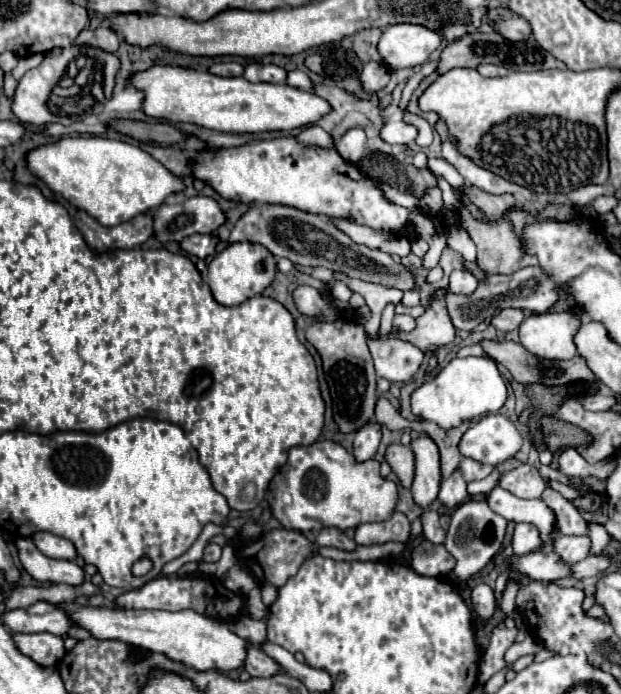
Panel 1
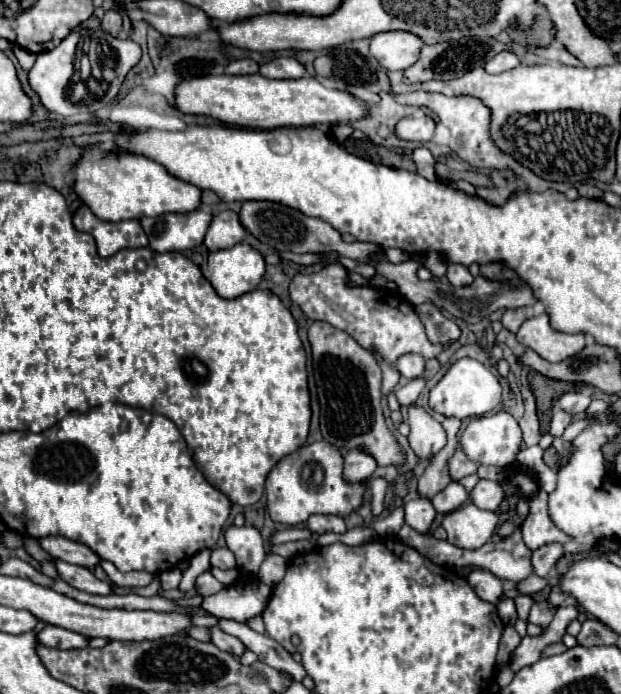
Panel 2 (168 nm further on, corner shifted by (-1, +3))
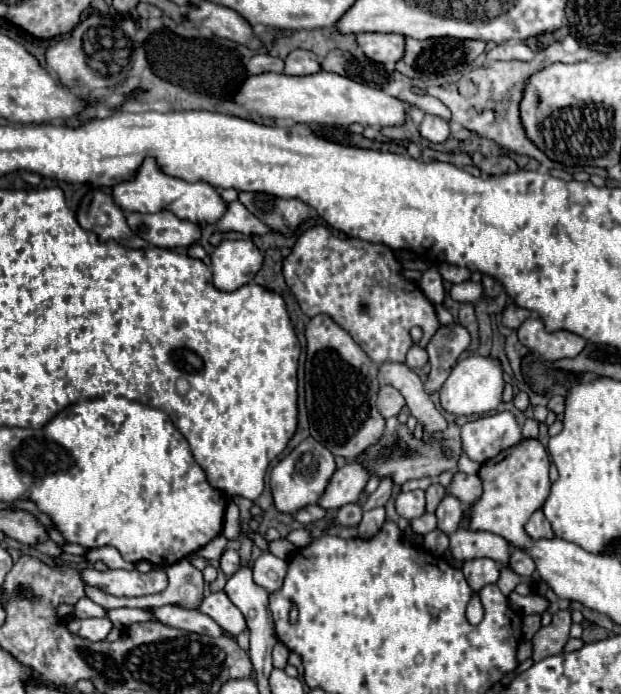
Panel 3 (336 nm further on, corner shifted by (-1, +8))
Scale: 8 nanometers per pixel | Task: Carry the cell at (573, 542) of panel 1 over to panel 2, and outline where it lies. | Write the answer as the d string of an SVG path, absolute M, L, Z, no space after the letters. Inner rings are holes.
M553 542L553 544L545 544L537 550L533 550L531 554L531 566L533 566L533 574L547 578L547 574L555 568L555 562L563 556L563 546Z

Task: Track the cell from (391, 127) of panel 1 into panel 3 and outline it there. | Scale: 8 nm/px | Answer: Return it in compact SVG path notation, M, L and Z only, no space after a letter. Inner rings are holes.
M425 115L419 125L419 133L423 139L427 139L431 143L443 143L449 137L449 123L441 117Z

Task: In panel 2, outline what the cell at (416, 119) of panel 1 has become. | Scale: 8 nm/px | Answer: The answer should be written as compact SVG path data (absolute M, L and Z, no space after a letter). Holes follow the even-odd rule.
M417 148L415 152L413 152L413 162L415 162L415 166L417 166L417 172L421 174L421 176L425 176L427 180L435 180L437 176L435 176L435 170L433 170L433 166L435 166L435 158L433 158L433 154L427 150L427 148Z

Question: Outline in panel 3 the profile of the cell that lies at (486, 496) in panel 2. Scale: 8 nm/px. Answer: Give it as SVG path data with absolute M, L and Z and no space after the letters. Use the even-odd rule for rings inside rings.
M457 471L453 475L453 481L451 485L447 487L447 491L455 497L459 497L465 505L475 505L481 495L483 495L483 485L481 485L481 479L477 475L467 475L467 473L461 473Z

